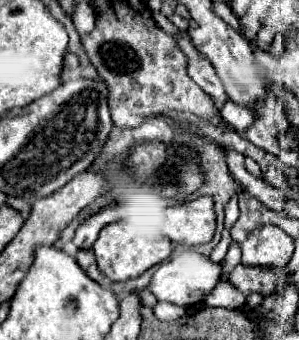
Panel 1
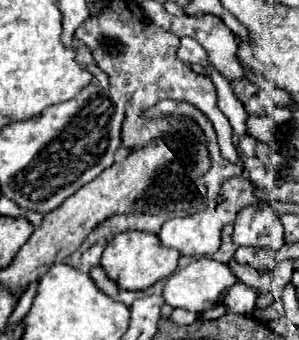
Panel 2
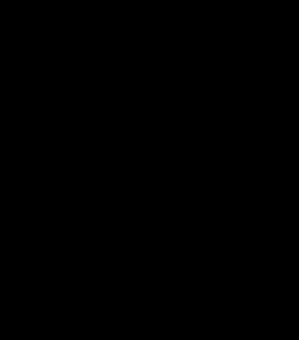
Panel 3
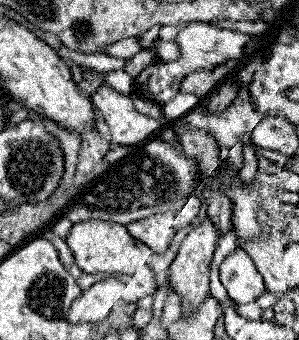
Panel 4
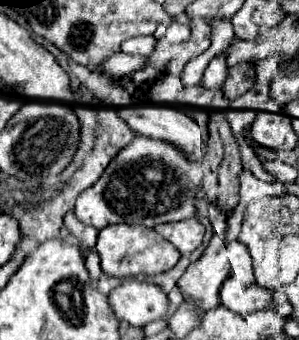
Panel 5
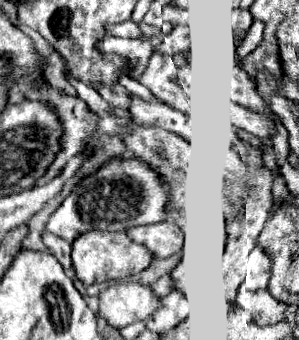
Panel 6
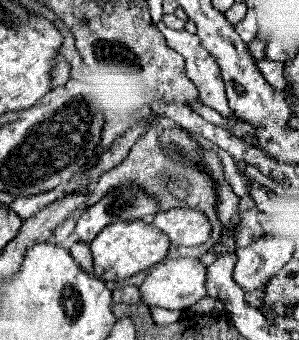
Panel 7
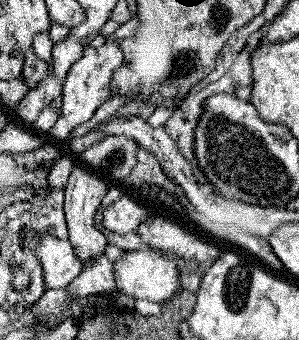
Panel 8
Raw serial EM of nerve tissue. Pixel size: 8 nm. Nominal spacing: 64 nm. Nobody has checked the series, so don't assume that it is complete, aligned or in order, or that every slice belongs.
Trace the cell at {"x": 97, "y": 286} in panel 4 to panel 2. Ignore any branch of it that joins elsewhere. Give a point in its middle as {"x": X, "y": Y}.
{"x": 205, "y": 283}

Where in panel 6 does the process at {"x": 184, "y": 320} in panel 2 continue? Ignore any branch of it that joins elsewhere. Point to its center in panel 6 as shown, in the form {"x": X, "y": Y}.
{"x": 132, "y": 332}

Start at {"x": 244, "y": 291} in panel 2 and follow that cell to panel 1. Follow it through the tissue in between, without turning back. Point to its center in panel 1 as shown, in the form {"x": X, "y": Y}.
{"x": 226, "y": 294}

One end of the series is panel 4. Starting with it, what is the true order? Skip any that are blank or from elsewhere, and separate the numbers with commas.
4, 5, 6, 8, 7, 1, 2

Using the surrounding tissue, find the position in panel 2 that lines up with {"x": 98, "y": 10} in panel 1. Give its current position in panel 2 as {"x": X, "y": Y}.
{"x": 90, "y": 0}

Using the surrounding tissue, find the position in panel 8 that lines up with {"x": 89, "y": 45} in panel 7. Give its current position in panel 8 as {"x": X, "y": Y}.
{"x": 205, "y": 50}

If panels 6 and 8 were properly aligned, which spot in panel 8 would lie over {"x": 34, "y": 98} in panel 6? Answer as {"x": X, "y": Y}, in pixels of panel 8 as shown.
{"x": 235, "y": 97}

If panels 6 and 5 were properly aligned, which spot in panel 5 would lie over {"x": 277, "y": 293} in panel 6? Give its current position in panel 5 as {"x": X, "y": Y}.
{"x": 266, "y": 280}

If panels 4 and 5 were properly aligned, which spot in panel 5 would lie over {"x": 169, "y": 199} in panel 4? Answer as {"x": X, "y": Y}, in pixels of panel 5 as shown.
{"x": 195, "y": 204}

